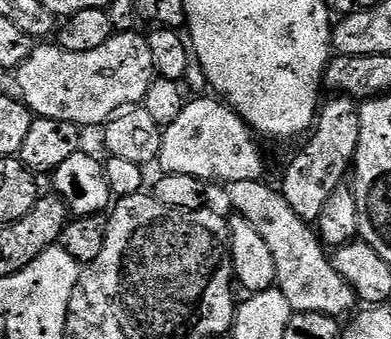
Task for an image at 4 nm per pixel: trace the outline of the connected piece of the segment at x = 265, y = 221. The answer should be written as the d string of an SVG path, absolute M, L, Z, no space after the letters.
M259 179L238 181L227 184L226 191L235 214L250 221L250 225L258 229L262 241L270 245L270 253L274 253L278 290L286 297L293 312L309 311L344 317L352 306L357 306L356 290L338 273L319 234L298 217L294 209L290 209L283 193L266 184Z

